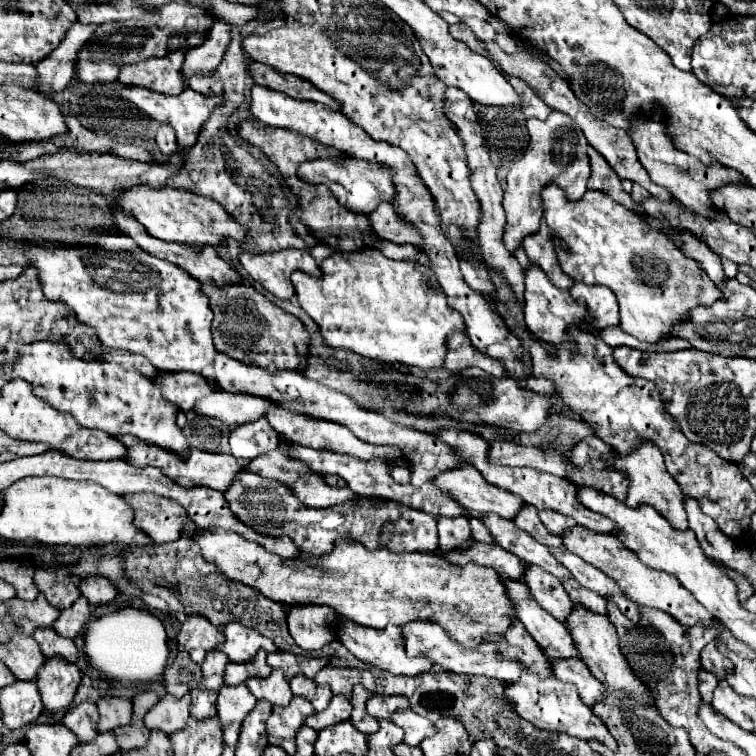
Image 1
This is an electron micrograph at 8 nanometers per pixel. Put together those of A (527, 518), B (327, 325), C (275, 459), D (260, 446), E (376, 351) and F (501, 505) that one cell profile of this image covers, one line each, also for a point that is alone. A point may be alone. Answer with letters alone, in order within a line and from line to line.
A
B E
C
D
F

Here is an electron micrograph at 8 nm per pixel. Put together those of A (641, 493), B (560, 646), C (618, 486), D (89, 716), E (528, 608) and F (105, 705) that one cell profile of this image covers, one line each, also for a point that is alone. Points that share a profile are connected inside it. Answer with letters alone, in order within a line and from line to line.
A
B E
C
D
F

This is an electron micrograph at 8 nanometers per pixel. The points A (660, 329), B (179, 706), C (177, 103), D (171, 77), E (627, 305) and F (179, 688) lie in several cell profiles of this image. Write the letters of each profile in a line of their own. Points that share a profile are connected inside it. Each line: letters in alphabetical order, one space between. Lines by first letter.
A E
B
C
D
F

